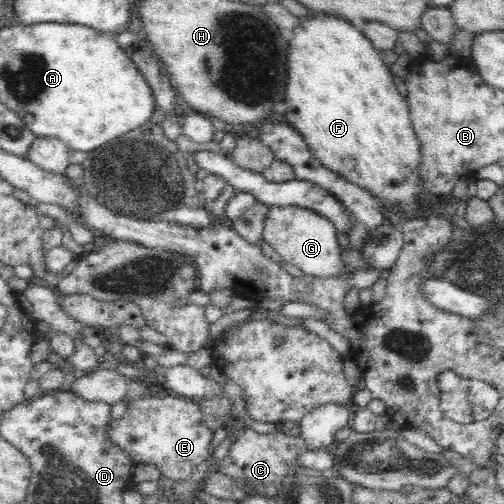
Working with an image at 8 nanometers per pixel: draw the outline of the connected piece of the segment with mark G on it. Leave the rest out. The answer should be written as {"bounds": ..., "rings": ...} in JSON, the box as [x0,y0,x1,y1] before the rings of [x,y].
{"bounds":[263,204,348,277],"rings":[[[274,204],[268,206],[268,214],[264,220],[263,240],[282,257],[286,263],[298,266],[306,275],[315,277],[336,277],[342,276],[348,266],[344,264],[342,250],[338,245],[338,230],[320,212],[294,206],[293,204]]]}

